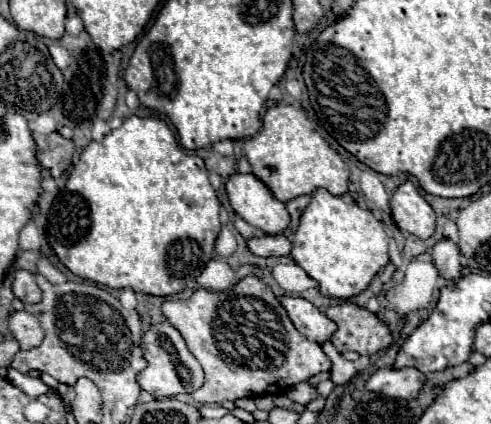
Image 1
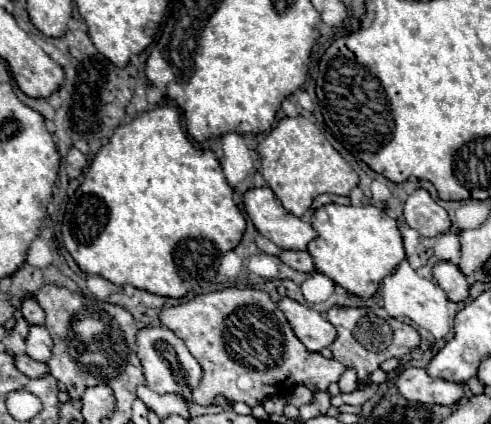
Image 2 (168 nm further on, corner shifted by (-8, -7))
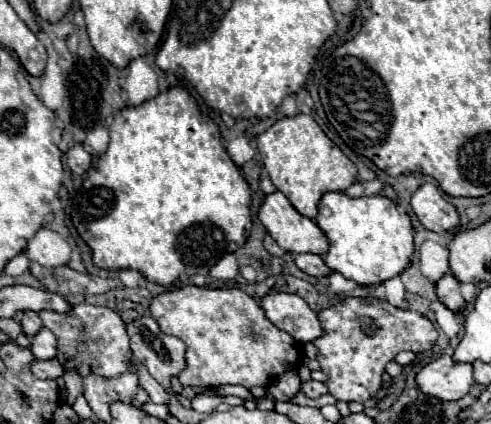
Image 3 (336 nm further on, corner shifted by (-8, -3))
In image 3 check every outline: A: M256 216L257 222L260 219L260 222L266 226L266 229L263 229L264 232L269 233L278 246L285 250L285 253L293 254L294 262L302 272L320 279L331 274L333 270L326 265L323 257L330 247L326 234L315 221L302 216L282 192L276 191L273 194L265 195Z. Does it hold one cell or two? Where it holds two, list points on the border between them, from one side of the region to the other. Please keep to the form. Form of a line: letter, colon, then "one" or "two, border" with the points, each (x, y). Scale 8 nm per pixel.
A: two, border (293, 255), (296, 253), (316, 253), (322, 256)

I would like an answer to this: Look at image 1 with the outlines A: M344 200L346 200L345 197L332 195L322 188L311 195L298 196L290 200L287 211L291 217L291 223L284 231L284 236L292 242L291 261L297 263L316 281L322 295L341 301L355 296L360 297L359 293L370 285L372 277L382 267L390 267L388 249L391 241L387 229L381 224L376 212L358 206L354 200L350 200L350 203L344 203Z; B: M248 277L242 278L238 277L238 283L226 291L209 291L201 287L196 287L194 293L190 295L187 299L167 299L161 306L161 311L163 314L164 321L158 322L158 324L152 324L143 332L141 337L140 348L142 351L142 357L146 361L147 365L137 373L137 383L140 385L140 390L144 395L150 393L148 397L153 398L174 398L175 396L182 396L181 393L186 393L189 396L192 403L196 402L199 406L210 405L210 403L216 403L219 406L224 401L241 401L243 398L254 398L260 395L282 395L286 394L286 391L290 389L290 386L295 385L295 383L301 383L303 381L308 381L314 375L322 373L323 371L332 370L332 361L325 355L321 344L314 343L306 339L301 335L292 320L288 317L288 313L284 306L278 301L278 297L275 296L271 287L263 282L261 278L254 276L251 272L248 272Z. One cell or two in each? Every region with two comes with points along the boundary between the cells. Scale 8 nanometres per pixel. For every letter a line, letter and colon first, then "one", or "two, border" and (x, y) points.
A: two, border (311, 195), (301, 212), (291, 240)
B: two, border (164, 321), (169, 322), (179, 332), (187, 349), (202, 369), (202, 384), (188, 395)

